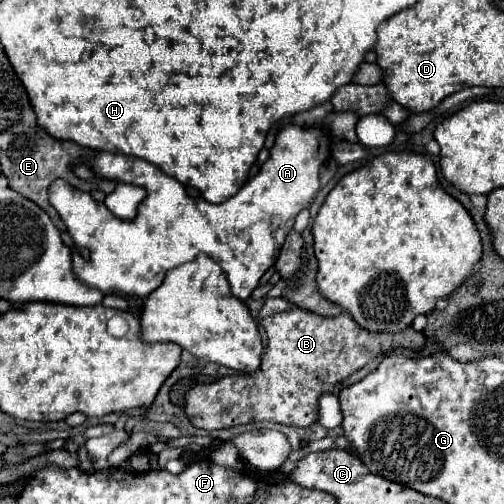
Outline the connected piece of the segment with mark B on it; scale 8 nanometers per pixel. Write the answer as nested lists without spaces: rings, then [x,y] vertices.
[[[267,299],[259,311],[259,323],[267,333],[267,349],[259,371],[227,375],[211,385],[191,389],[185,397],[185,413],[195,427],[211,431],[251,421],[309,427],[319,417],[319,397],[333,393],[339,381],[359,371],[377,355],[389,355],[403,345],[405,349],[421,351],[425,345],[423,333],[413,327],[397,335],[377,335],[359,329],[347,311],[337,317],[319,317],[283,299]]]

